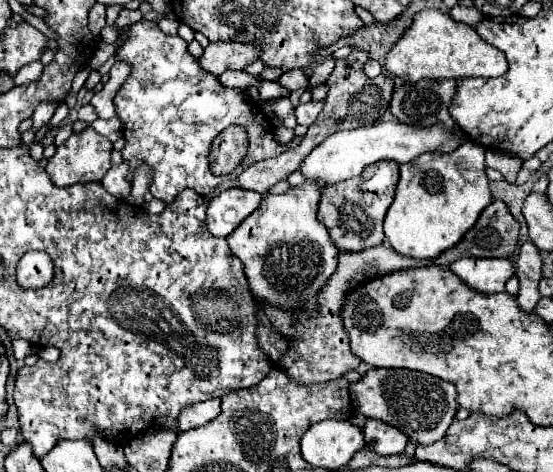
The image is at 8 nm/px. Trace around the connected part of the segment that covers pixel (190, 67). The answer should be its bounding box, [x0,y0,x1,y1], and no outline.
[114,20,300,204]

